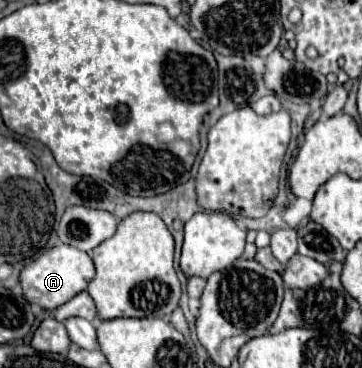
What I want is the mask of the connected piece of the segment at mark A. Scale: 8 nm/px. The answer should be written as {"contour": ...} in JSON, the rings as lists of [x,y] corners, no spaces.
{"contour":[[[62,244],[62,246],[54,246],[46,252],[42,252],[34,262],[30,262],[22,270],[20,282],[22,282],[24,296],[28,302],[40,304],[46,310],[56,310],[58,306],[66,304],[70,298],[74,298],[78,292],[86,290],[86,286],[94,278],[94,274],[96,274],[94,262],[86,252],[76,250],[74,246]]]}

